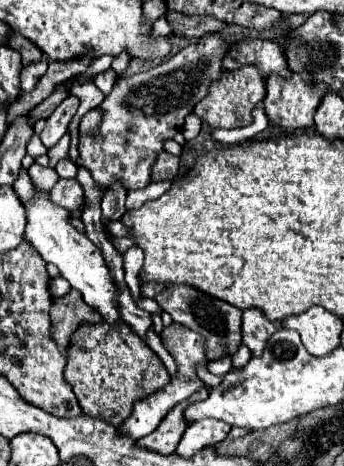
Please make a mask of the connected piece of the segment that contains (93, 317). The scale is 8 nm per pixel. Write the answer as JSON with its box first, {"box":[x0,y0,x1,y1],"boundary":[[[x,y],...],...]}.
{"box":[51,289,99,349],"boundary":[[[71,289],[65,297],[53,299],[51,311],[51,337],[53,341],[67,349],[71,345],[71,335],[77,331],[79,325],[83,323],[99,323],[99,313],[91,311],[91,307],[87,307],[83,303],[83,297],[79,295],[79,291]]]}

